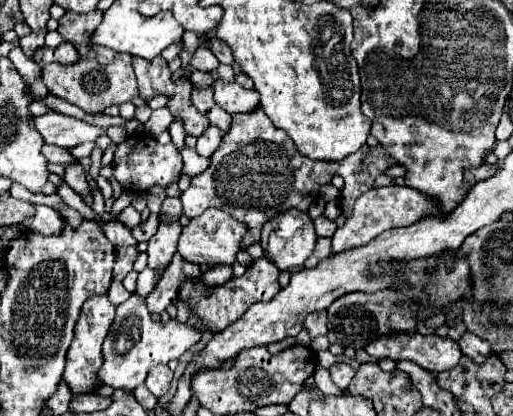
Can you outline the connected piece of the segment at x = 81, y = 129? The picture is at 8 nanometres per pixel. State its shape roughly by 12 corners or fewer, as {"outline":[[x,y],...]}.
{"outline":[[58,112],[36,116],[46,144],[74,148],[96,140],[96,128]]}

